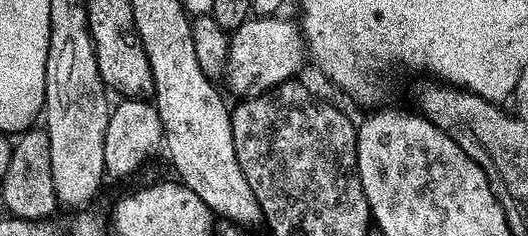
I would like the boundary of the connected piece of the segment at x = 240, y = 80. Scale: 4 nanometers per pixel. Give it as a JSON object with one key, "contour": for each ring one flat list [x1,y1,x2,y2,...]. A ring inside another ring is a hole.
{"contour":[[251,18,247,20,245,26,243,26,240,30,236,30,236,34,234,36,229,37,229,40,227,42,227,54,224,59,224,64,223,68,220,70,219,74,219,80,218,84,226,90,227,94,233,99,232,101,234,102,239,102,239,101,244,101,248,99,250,96,256,96,259,95,261,92,266,92,270,88,273,88,274,85,281,84,284,80,287,79,291,75,290,72,294,68,294,56,296,60,296,44,293,39,287,33,285,32,286,36,284,33,281,32,280,29,277,28,276,25,270,24,274,22,267,22,265,19,262,18]]}

